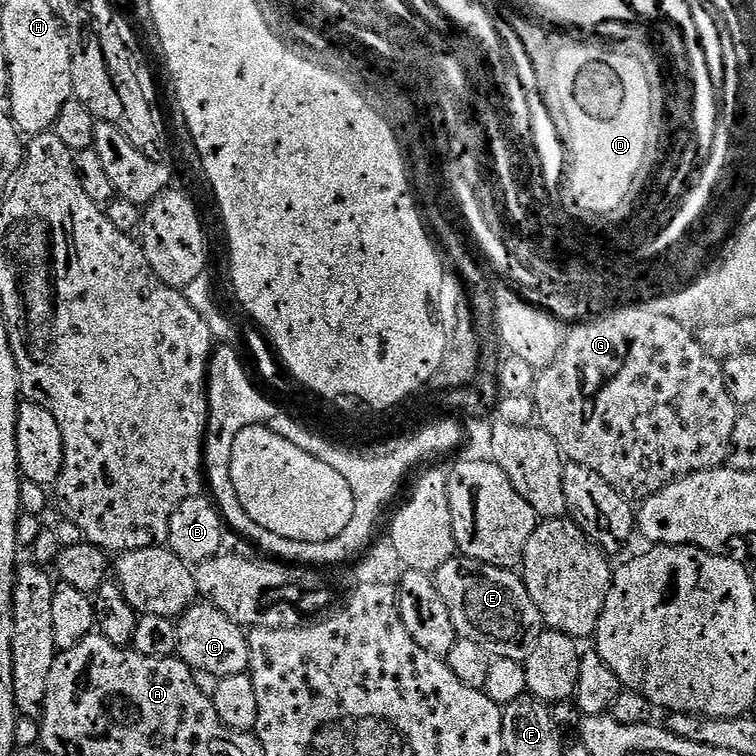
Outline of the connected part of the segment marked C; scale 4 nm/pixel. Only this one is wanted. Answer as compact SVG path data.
M197 602L178 620L179 659L185 660L197 673L209 672L212 678L245 674L252 663L248 632L222 610L207 602Z

